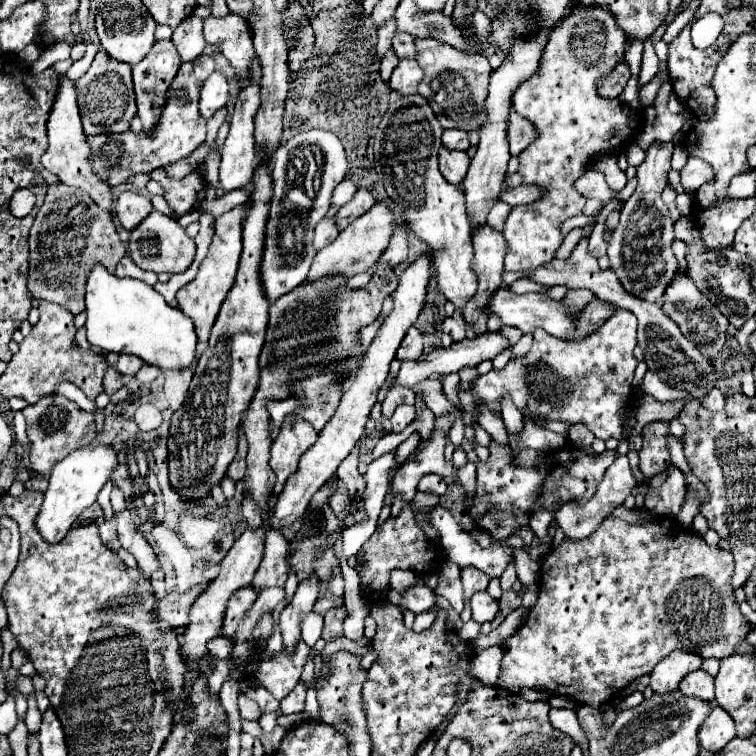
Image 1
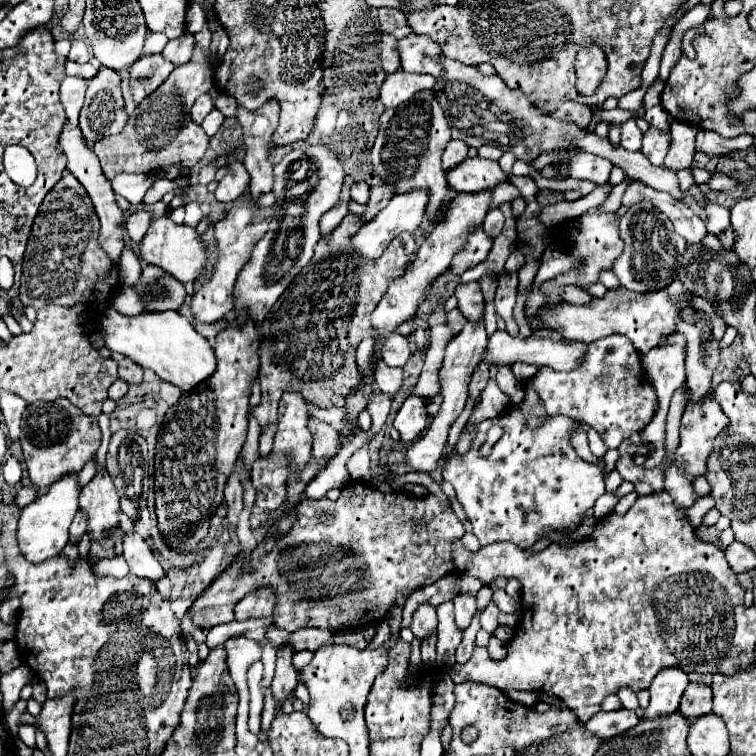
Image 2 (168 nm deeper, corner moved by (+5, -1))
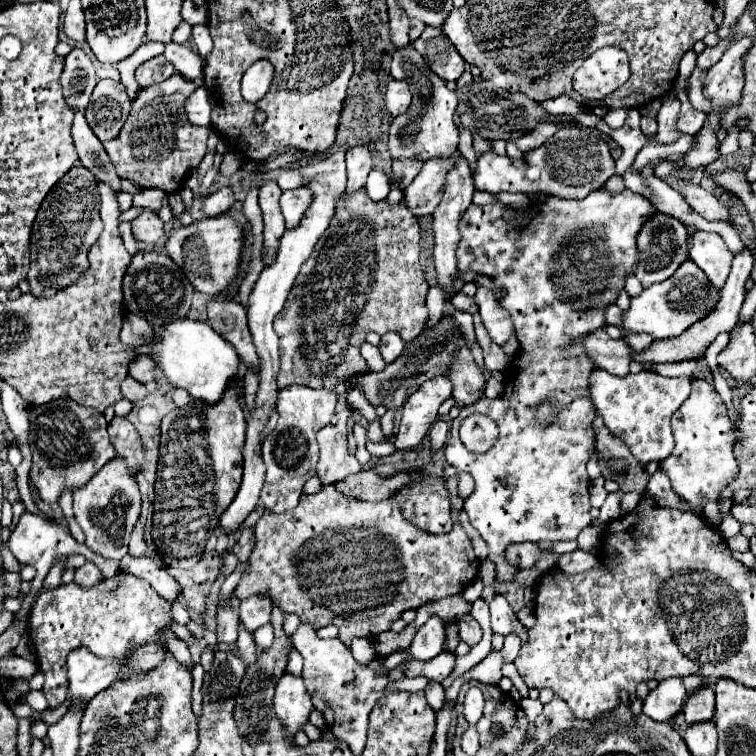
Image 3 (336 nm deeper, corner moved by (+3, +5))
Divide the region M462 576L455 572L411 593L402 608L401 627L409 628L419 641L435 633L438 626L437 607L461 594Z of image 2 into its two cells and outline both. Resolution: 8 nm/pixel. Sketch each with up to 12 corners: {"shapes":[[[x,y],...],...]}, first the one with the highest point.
{"shapes":[[[455,574],[411,593],[402,608],[401,627],[411,626],[420,604],[437,608],[461,594]],[[420,604],[411,631],[419,641],[435,633],[437,608]]]}

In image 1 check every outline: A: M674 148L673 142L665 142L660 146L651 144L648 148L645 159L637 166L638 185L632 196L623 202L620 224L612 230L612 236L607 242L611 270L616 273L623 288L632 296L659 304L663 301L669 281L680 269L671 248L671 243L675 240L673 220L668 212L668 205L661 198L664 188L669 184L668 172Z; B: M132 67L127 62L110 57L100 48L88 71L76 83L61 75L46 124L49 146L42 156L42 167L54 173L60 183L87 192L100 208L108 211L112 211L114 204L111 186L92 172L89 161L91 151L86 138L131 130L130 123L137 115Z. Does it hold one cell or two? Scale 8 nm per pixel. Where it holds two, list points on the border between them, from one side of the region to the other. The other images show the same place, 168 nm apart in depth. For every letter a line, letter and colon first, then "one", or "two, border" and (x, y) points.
A: one
B: two, border (75, 83), (74, 91), (80, 122), (82, 130), (87, 136)

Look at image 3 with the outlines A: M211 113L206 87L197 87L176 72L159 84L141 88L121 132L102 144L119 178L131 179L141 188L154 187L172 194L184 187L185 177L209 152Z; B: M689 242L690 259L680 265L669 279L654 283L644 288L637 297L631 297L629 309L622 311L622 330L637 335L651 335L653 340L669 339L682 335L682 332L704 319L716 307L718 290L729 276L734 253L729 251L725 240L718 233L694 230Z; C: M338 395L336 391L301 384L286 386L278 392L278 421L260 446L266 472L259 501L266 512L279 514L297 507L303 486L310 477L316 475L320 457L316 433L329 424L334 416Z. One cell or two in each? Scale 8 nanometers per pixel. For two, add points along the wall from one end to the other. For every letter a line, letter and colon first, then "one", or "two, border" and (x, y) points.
A: two, border (198, 87), (183, 103), (185, 116), (194, 125), (203, 125), (208, 128)
B: two, border (690, 259), (706, 276), (708, 282), (718, 289)
C: one

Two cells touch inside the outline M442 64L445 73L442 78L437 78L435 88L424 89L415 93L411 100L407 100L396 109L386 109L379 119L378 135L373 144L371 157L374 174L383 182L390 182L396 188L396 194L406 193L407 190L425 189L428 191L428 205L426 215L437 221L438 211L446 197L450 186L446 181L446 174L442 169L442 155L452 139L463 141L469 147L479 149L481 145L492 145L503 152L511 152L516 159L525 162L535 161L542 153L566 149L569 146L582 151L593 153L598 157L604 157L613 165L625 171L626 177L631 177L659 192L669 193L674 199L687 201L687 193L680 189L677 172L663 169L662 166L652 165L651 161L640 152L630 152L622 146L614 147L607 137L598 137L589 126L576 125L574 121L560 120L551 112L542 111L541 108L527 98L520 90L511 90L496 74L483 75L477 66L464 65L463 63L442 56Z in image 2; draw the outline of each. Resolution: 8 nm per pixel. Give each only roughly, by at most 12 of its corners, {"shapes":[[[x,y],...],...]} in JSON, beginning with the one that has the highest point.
{"shapes":[[[442,56],[452,139],[516,159],[573,148],[687,201],[677,172]],[[434,88],[382,113],[374,174],[396,194],[428,191],[437,221],[450,190],[451,127]]]}

